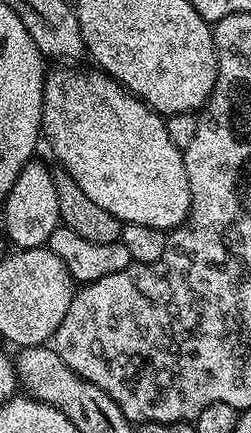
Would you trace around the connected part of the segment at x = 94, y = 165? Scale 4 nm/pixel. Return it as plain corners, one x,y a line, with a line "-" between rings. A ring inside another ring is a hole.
61,68
65,70
50,69
45,76
45,91
43,92
43,108
41,109
41,129
44,137
49,137
49,142
53,145
53,154
58,158
60,169
68,172
75,180
75,184
79,184
79,188
83,188
83,193
91,200
95,200
95,204
99,204
102,208
107,208
107,212
111,212
111,216
115,216
122,224
147,224
147,228
155,228
156,230
164,230
172,232
186,225
187,219
190,217
193,208
193,193
189,187
187,180
187,168
185,167
185,156
175,144
171,144
171,136
167,136
167,128
165,127
165,118
154,113
145,103
140,102
136,96
130,94
125,87
119,85
116,80
109,77
104,72
96,72
97,74
84,74
83,71
77,70
81,68

